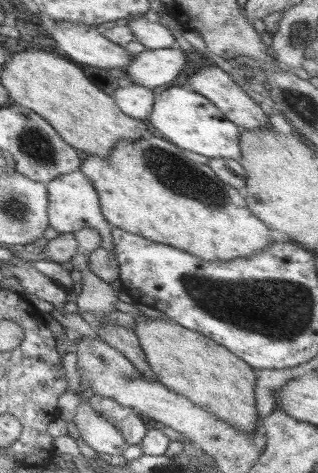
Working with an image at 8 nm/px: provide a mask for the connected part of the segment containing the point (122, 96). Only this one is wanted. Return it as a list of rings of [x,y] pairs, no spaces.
[[[123,84],[113,93],[116,105],[129,116],[145,120],[152,111],[154,100],[152,89],[136,85]]]

